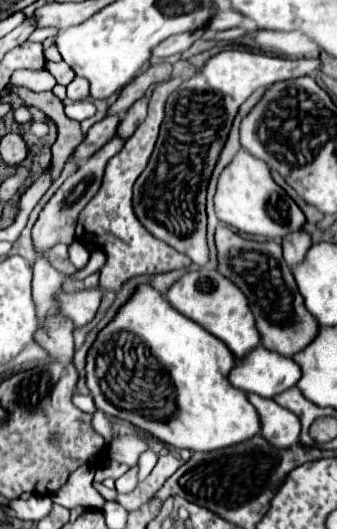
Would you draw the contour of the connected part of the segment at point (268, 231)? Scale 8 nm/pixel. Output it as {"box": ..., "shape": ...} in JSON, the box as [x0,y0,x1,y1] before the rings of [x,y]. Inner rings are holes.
{"box":[214,148,306,240],"shape":[[[244,148],[236,152],[232,162],[222,170],[214,194],[214,210],[218,220],[244,234],[280,240],[284,234],[300,230],[306,224],[302,210],[296,202],[274,182],[270,168],[260,158],[254,158]]]}

